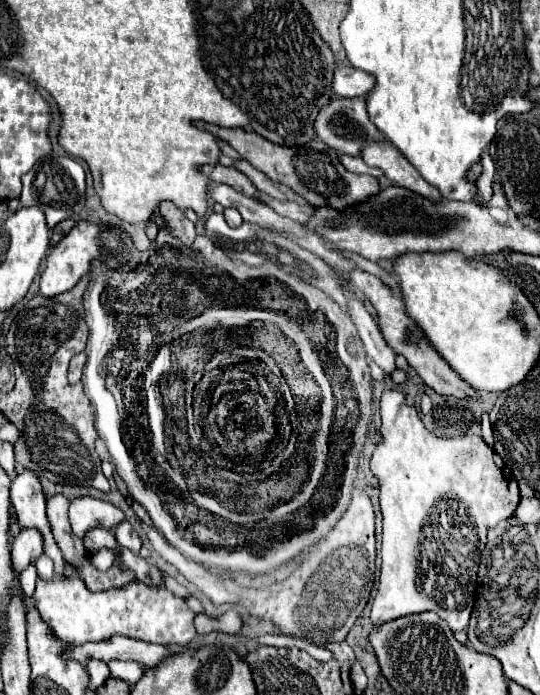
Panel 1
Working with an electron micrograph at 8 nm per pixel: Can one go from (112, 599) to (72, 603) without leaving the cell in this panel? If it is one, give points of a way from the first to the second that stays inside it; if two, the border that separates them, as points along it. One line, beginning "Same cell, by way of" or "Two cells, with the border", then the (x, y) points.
Same cell, by way of (94, 609)

